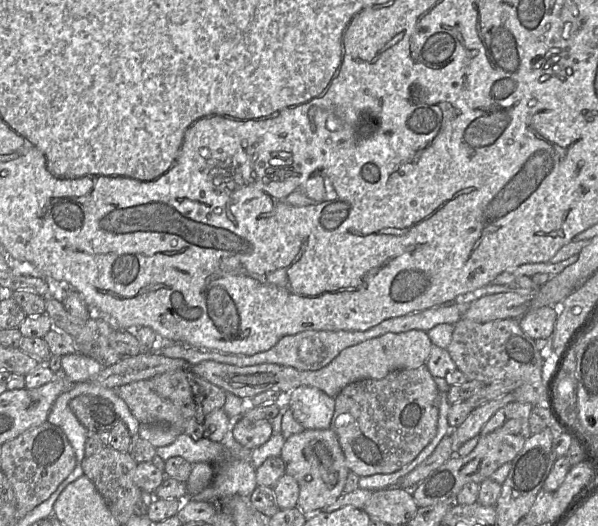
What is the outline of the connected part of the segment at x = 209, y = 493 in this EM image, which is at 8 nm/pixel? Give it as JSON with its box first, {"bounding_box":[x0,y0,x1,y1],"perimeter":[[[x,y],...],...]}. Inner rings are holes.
{"bounding_box":[156,433,258,504],"perimeter":[[[180,433],[173,443],[156,448],[156,456],[164,461],[172,457],[181,457],[192,465],[204,462],[211,464],[215,468],[216,474],[212,483],[199,494],[190,497],[191,500],[223,504],[223,501],[233,496],[249,498],[258,486],[256,469],[251,462],[233,458],[221,442],[214,442],[204,437],[193,440],[185,433]]]}

